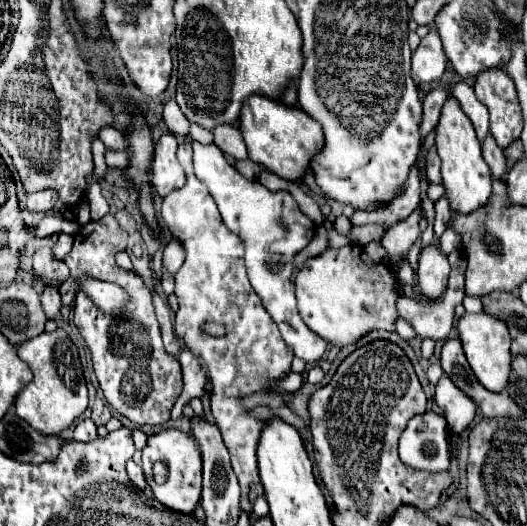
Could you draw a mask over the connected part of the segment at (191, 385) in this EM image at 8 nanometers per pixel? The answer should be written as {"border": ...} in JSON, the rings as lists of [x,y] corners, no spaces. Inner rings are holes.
{"border":[[[181,346],[179,350],[179,362],[181,362],[181,368],[183,368],[183,392],[181,396],[177,398],[177,402],[174,404],[174,408],[171,411],[171,419],[177,420],[182,415],[183,406],[187,404],[189,398],[199,398],[203,392],[205,392],[205,370],[201,370],[201,364],[197,364],[197,358],[191,356],[191,352]]]}

